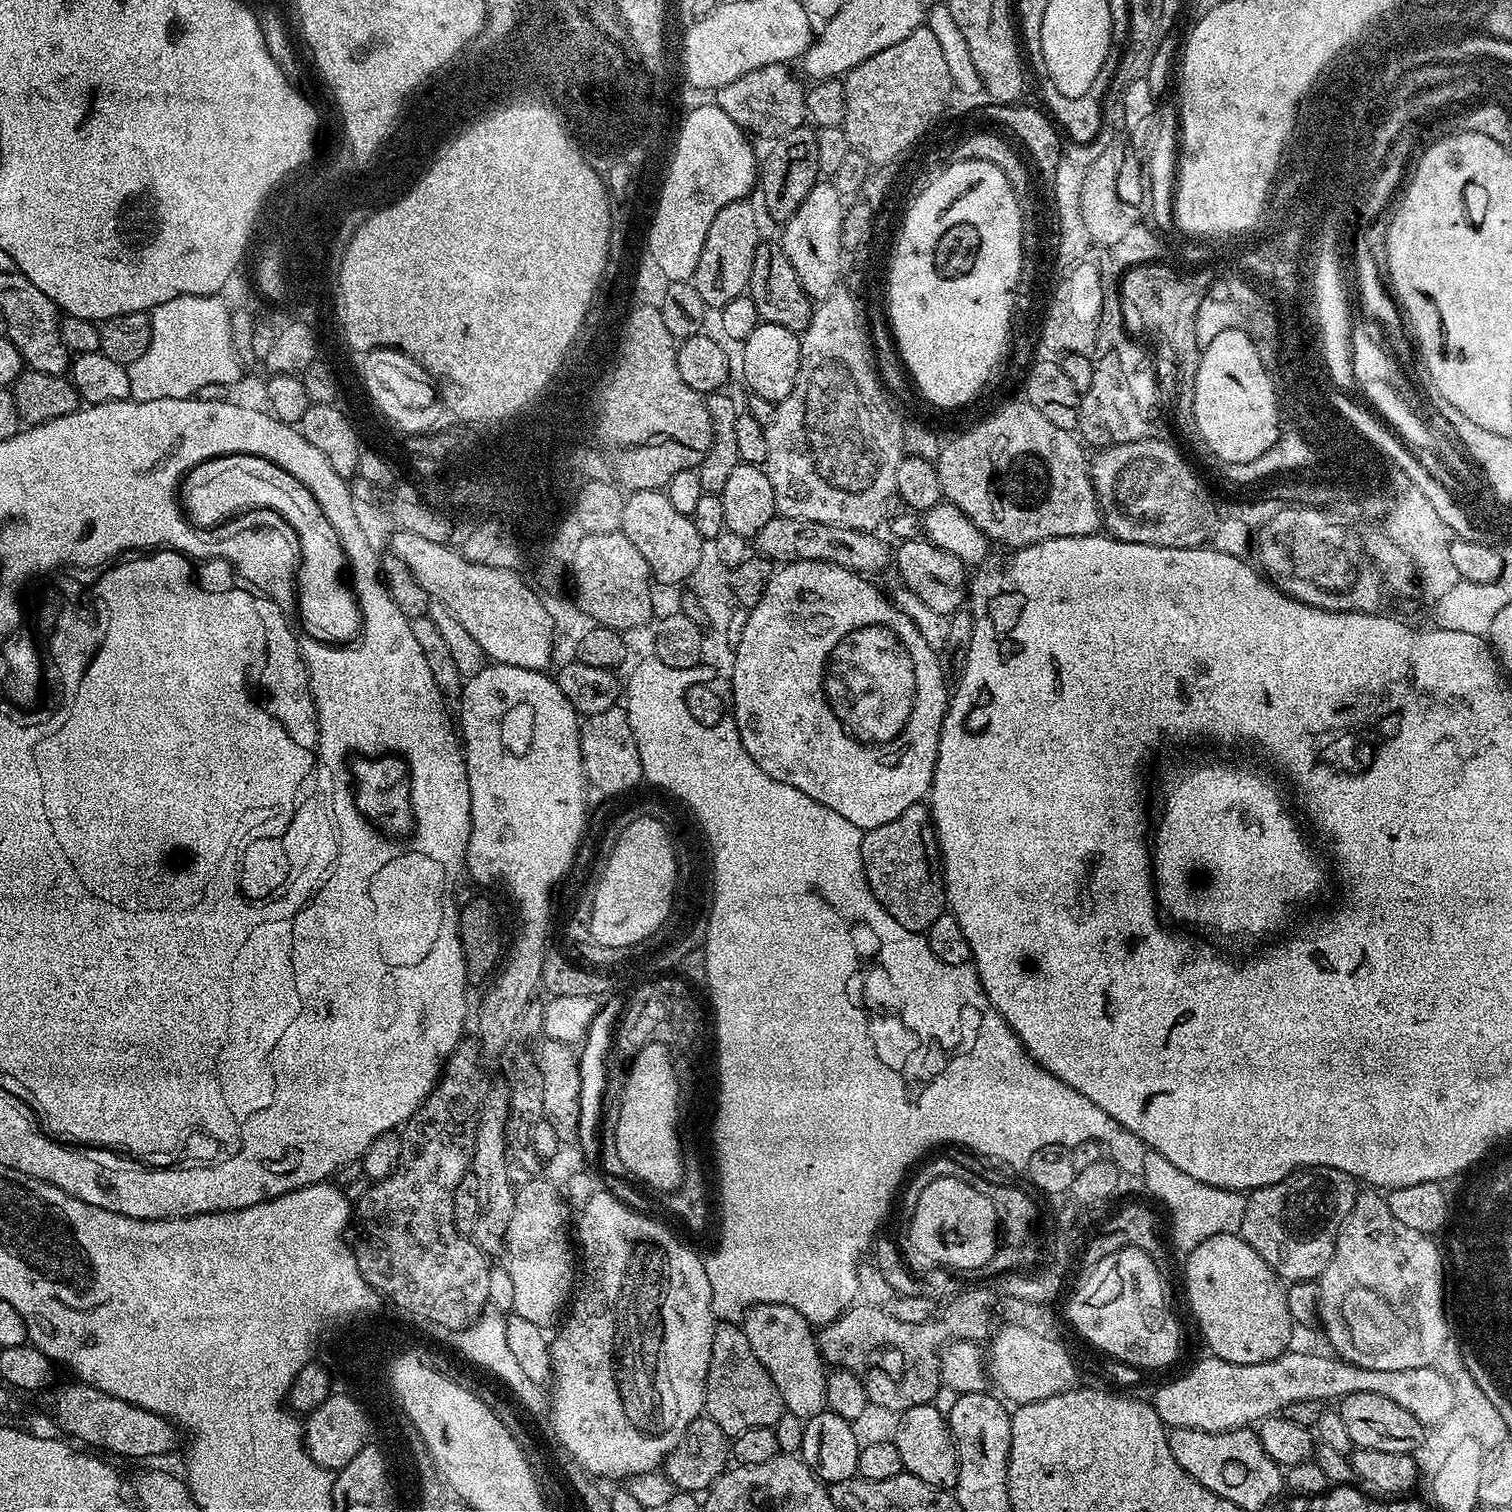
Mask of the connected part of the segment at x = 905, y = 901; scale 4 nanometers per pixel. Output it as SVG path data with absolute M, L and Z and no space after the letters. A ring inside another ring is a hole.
M921 802L902 810L894 822L867 829L862 838L862 862L874 898L878 898L890 918L906 926L906 930L927 933L934 918L946 911L942 861L927 803Z

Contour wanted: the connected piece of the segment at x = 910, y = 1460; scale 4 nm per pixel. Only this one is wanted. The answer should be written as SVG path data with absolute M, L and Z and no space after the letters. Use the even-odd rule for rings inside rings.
M935 1403L914 1406L902 1413L894 1442L898 1446L898 1454L902 1454L905 1472L914 1478L922 1478L922 1482L935 1488L955 1489L960 1469L956 1444L952 1440L952 1431L948 1429L946 1416L938 1412Z

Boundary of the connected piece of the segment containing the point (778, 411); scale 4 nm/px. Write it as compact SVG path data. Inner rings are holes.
M844 286L837 287L835 292L813 307L808 327L800 336L800 365L798 366L798 378L794 378L794 390L790 390L790 394L786 394L786 398L775 405L772 418L764 430L766 454L768 455L766 471L770 478L770 486L774 486L776 511L779 515L830 526L846 526L850 530L862 530L863 532L876 532L879 529L880 520L885 519L886 498L889 498L896 490L898 462L902 462L906 455L904 450L905 421L900 420L895 406L888 401L888 396L884 393L884 386L886 386L885 381L881 379L880 370L877 367L877 355L874 351L873 337L870 335L869 321L864 321L864 316L860 313L855 298L844 289Z

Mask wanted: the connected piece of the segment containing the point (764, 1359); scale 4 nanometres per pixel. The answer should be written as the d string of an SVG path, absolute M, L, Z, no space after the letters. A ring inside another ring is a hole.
M755 1304L753 1308L749 1308L748 1315L742 1321L742 1327L750 1342L750 1350L754 1350L758 1362L762 1362L762 1366L766 1366L770 1378L774 1378L774 1386L778 1386L778 1394L782 1394L782 1402L787 1411L805 1421L828 1408L826 1382L829 1369L820 1356L820 1348L816 1344L817 1333L814 1331L813 1325L809 1324L796 1308L785 1304Z

